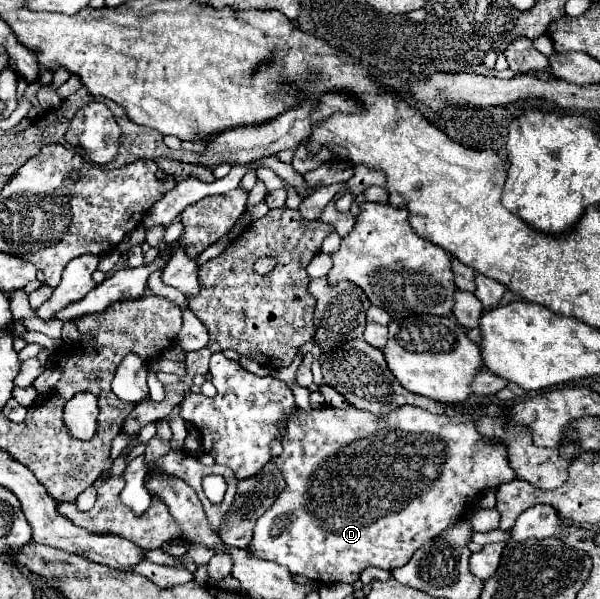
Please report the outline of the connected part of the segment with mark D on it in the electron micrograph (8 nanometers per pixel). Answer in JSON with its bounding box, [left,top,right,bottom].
[249,407,515,583]

